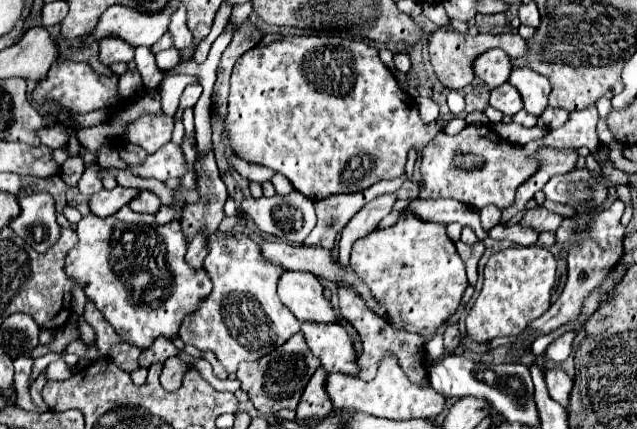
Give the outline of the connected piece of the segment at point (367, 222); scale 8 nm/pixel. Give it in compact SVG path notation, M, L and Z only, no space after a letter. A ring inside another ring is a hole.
M387 193L387 195L381 195L377 199L373 199L371 203L367 203L349 223L347 227L343 229L341 233L341 249L339 249L339 263L343 263L345 267L349 265L349 251L351 251L351 245L359 239L359 237L365 237L367 233L375 231L377 223L389 215L393 211L393 205L397 201L397 195L395 193Z

